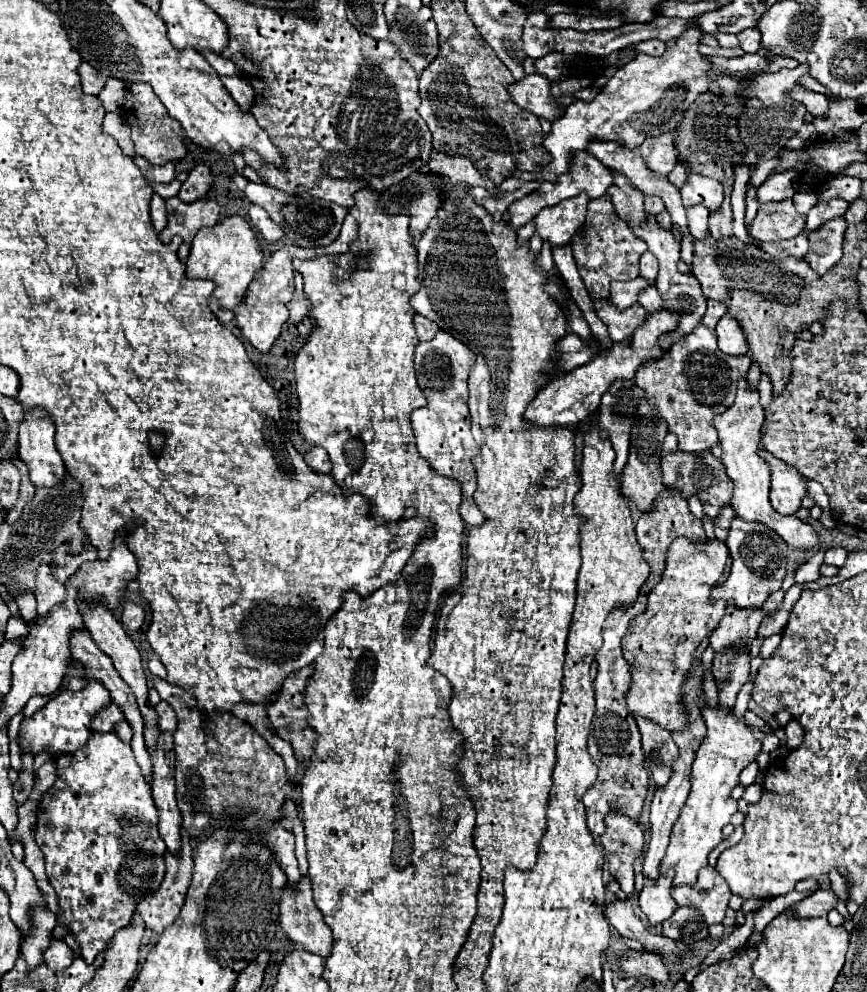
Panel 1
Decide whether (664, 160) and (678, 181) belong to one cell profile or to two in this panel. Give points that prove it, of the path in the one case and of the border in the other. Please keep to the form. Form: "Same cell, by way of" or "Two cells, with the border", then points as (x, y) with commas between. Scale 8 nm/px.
Two cells, with the border (667, 178), (669, 176), (669, 173), (675, 168), (675, 165), (678, 162)

